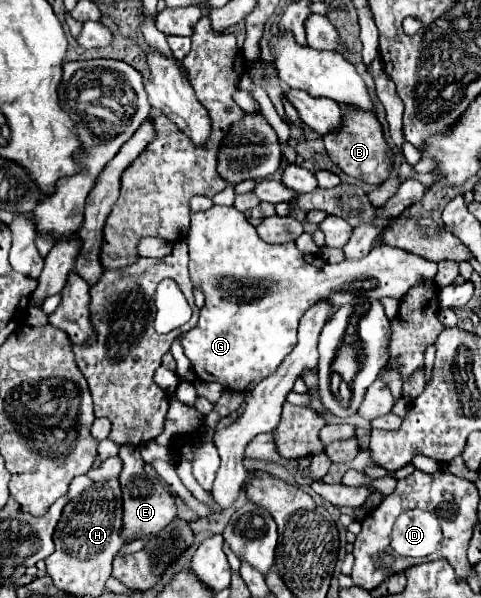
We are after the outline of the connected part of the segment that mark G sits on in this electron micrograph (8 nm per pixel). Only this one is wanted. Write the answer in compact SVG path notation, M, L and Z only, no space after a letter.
M213 206L207 212L191 212L187 244L191 258L189 276L193 286L205 294L205 304L201 308L199 324L181 336L181 346L201 380L215 380L223 388L231 388L235 392L251 392L261 380L279 368L279 364L297 344L299 320L309 306L329 300L333 304L333 314L337 308L351 302L355 294L377 300L385 296L401 300L417 280L431 280L437 274L435 262L387 244L373 246L371 252L359 260L343 260L339 264L329 264L319 254L303 254L297 250L295 242L267 244L257 236L247 218L233 206Z

